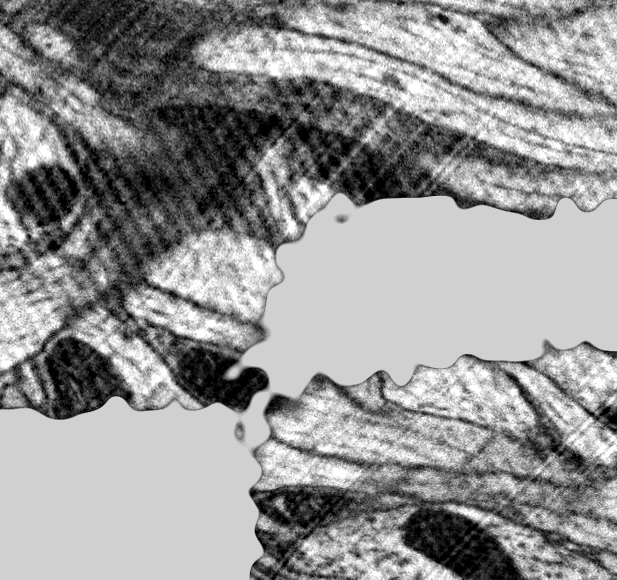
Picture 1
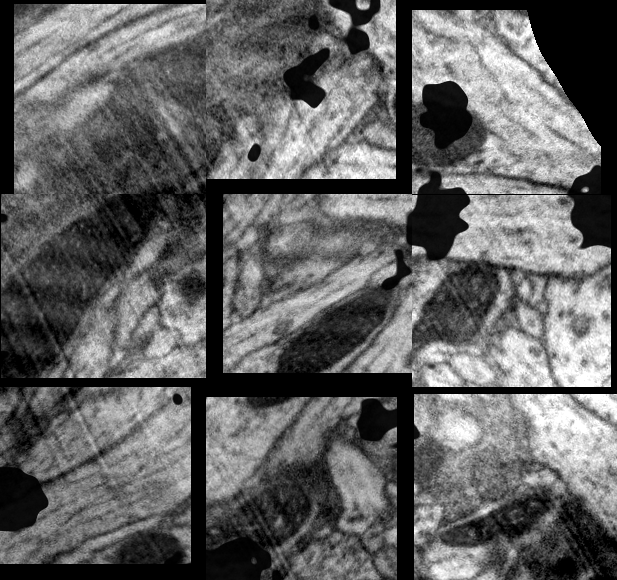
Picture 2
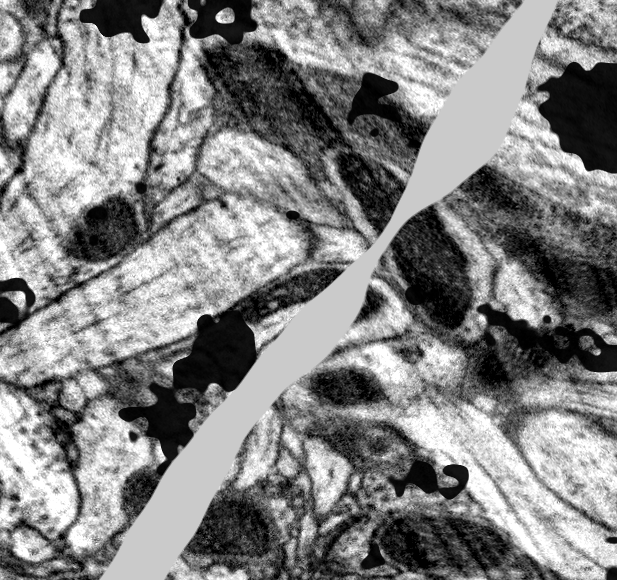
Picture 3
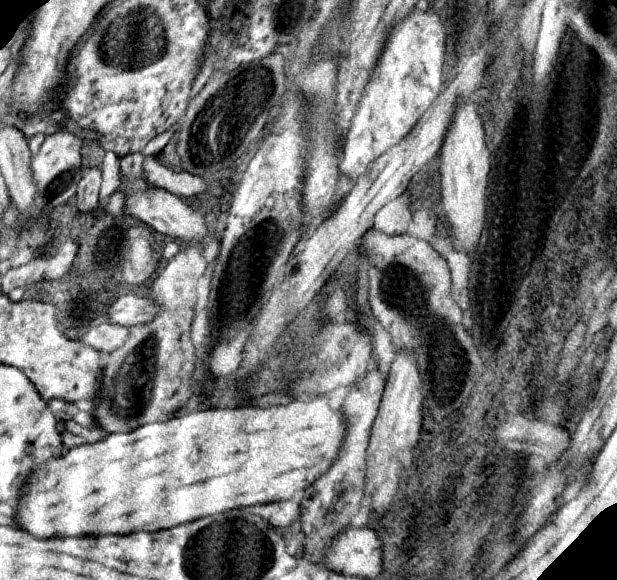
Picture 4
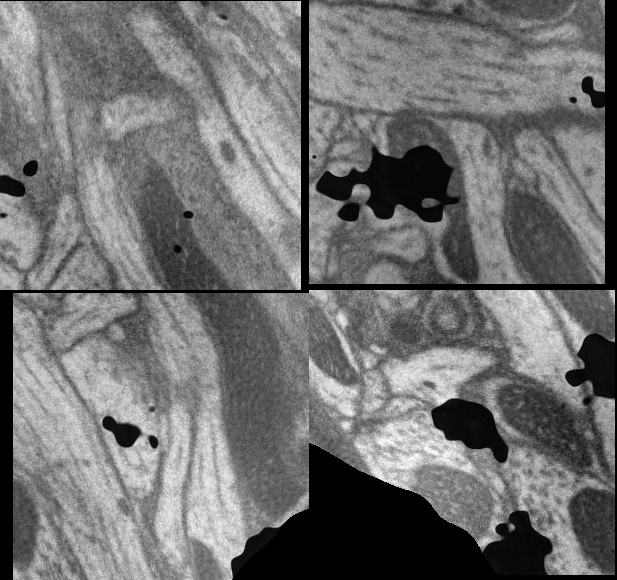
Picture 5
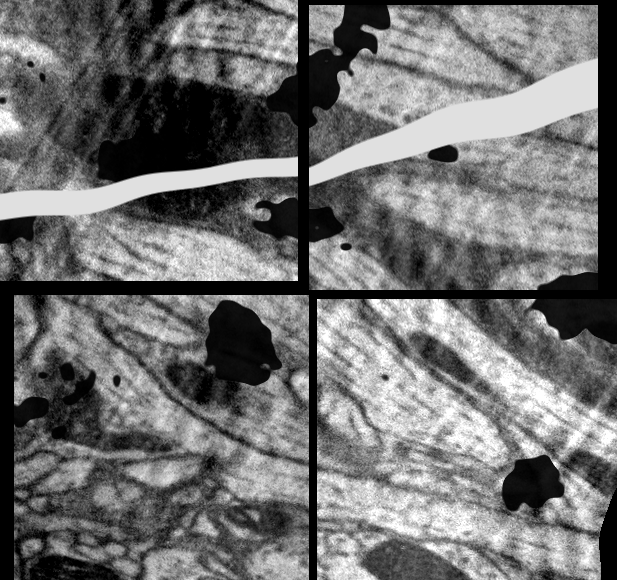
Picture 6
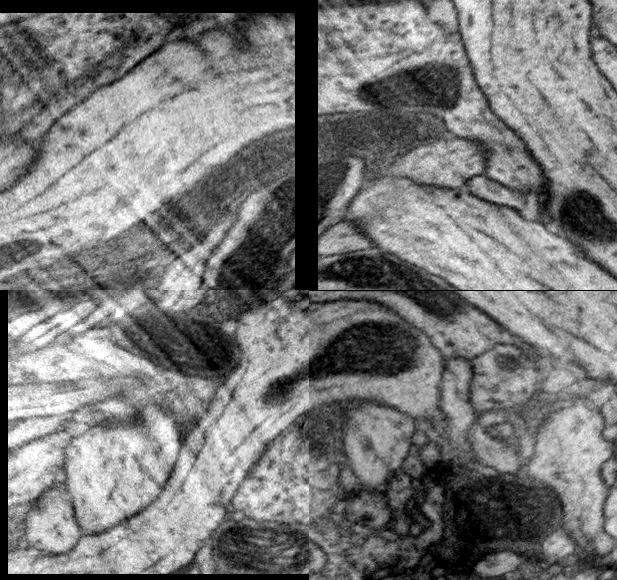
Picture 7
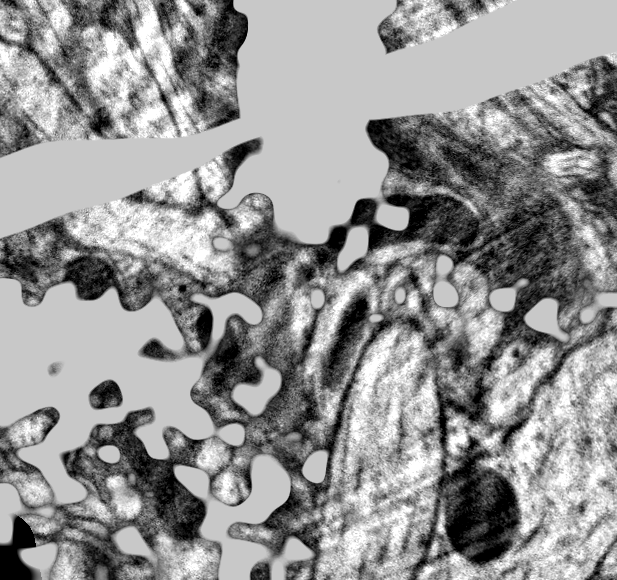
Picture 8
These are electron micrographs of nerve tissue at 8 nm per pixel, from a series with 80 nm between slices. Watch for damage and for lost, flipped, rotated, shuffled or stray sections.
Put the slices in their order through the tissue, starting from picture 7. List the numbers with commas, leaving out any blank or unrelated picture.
7, 3, 8, 4, 2, 5, 1, 6

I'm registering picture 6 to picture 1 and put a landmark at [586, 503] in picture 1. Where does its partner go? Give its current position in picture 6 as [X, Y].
[559, 555]

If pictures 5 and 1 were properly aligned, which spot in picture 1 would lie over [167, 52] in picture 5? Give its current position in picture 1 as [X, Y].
[277, 58]

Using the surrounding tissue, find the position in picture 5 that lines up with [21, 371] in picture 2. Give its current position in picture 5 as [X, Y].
[242, 428]

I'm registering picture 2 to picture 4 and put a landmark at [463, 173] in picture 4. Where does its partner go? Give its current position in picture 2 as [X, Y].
[92, 350]

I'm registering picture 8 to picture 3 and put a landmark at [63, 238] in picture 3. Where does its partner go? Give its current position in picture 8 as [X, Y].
[490, 560]

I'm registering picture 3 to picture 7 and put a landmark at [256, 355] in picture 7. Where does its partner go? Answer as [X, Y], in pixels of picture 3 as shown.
[452, 386]

